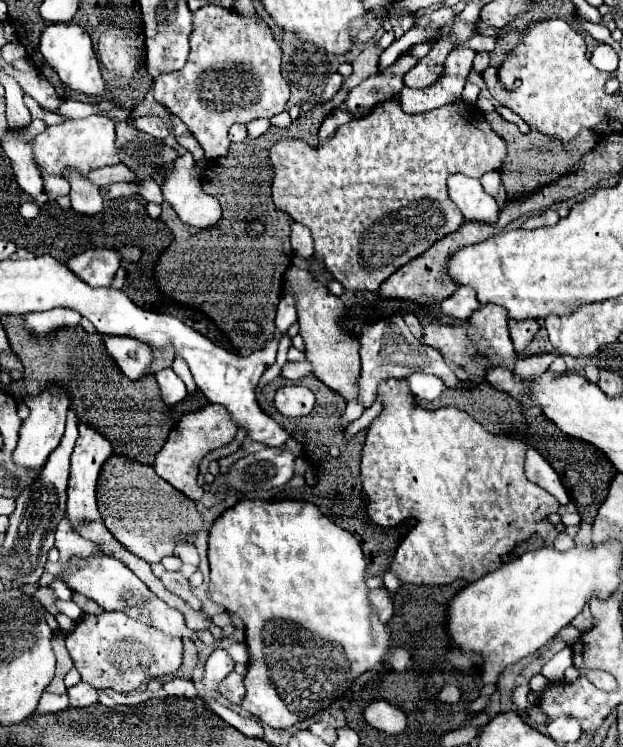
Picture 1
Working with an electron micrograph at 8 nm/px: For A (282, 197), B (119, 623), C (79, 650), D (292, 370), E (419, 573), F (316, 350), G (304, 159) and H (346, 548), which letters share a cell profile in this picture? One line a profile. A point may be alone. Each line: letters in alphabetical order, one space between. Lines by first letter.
A G
B C
D
E
F
H

